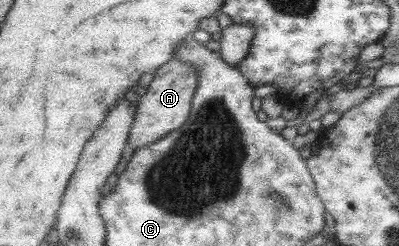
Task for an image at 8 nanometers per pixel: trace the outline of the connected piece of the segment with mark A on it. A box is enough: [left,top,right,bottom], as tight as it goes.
[126,57,197,150]

